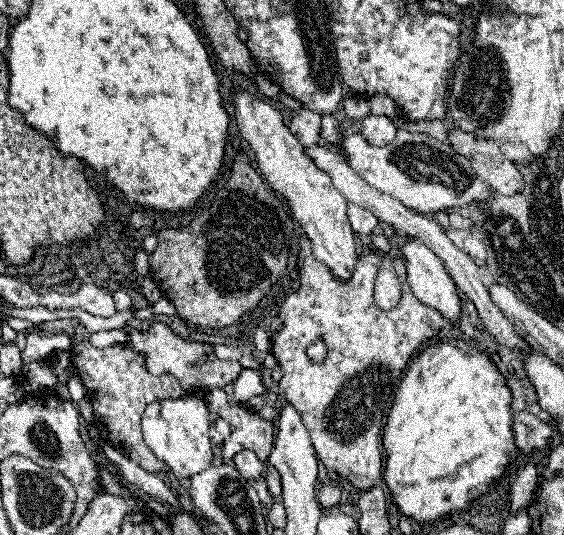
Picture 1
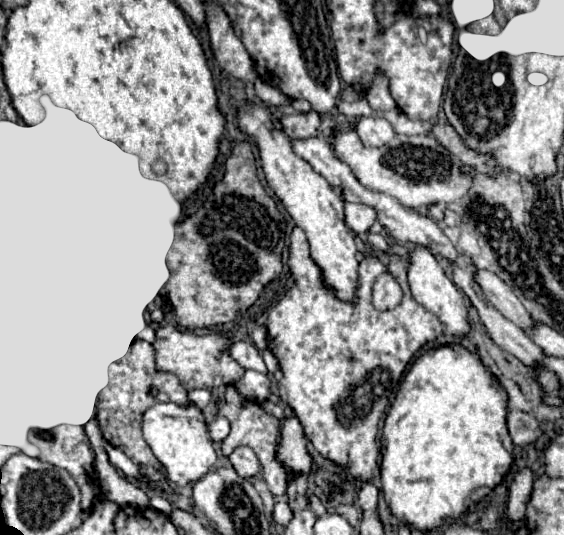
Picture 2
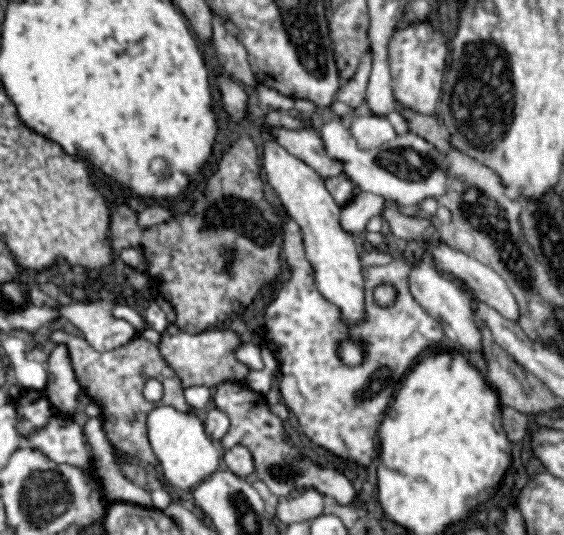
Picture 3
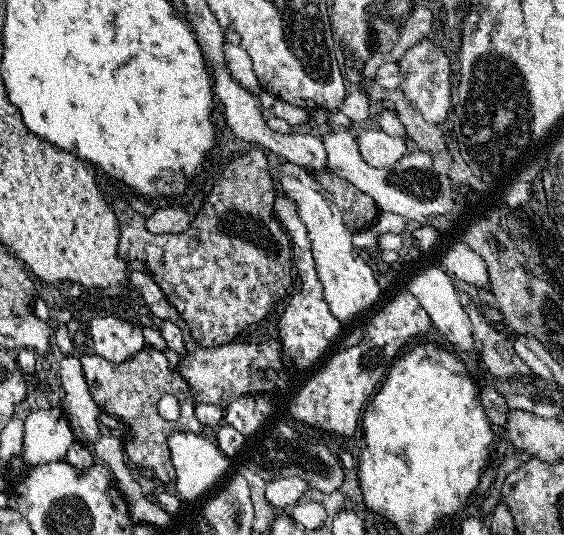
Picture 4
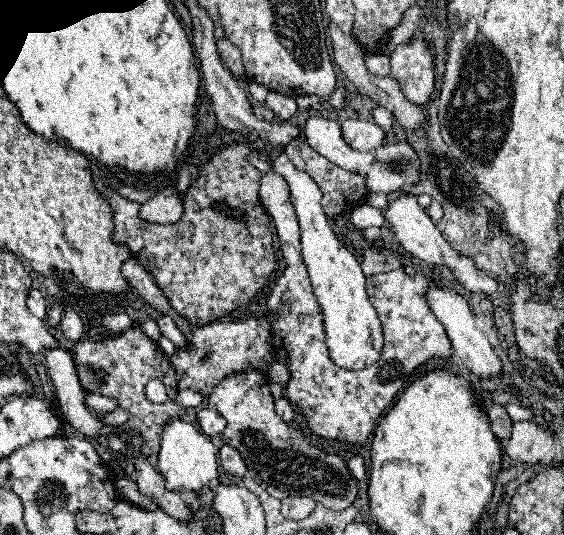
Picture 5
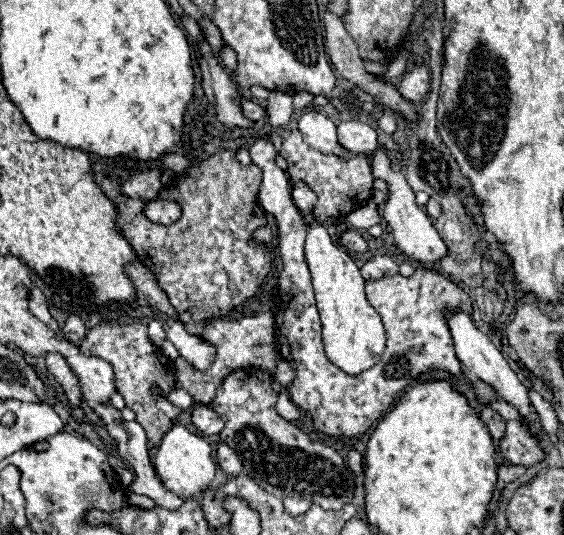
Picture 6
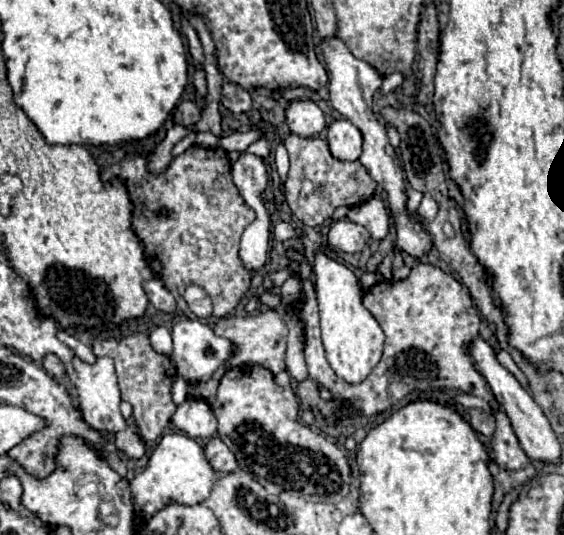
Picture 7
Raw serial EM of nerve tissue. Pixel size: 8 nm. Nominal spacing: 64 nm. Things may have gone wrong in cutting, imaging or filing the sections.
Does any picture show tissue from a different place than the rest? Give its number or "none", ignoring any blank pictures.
none

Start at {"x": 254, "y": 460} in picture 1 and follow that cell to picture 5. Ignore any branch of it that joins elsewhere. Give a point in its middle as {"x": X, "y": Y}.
{"x": 231, "y": 459}

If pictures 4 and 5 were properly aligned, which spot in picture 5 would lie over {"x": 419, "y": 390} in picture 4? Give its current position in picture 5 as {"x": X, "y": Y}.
{"x": 432, "y": 406}

